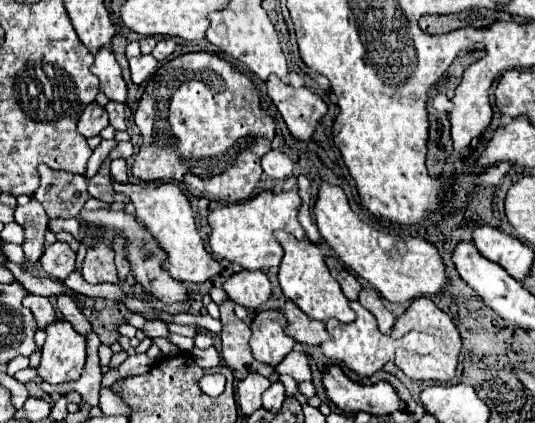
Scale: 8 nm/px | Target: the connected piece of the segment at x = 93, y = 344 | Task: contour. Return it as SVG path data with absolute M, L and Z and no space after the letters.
M91 331L87 336L87 359L83 374L79 380L61 384L61 392L77 390L89 406L97 406L99 402L99 388L101 388L101 366L99 366L98 348L101 342L98 336Z

